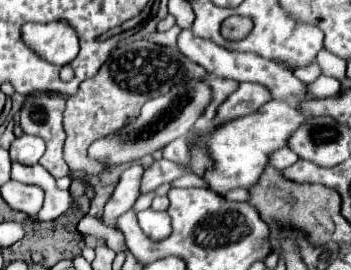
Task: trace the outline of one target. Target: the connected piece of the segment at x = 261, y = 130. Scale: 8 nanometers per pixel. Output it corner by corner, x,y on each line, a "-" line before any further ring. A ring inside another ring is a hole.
270,100
258,112
226,122
222,128
210,132
210,136
202,140
214,158
214,168
204,176
210,190
214,190
218,196
226,196
226,192
234,188
254,186
268,164
270,152
288,146
286,140
290,140
290,136
302,126
302,120
306,120
302,110
290,106
286,100

